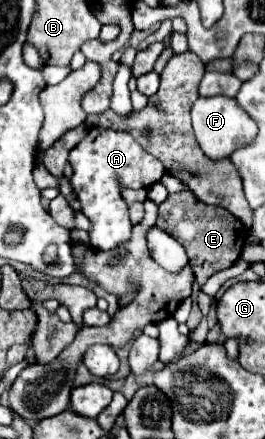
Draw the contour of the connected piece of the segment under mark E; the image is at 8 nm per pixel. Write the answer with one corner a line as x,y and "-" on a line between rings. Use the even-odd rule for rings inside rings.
181,190
177,194
169,194
165,202
159,204
159,228
167,228
177,242
181,242
187,250
189,264
193,268
195,280
199,286
207,282
215,272
229,268
241,254
241,248
247,240
247,230
239,218
219,206
201,204
201,200
191,190

